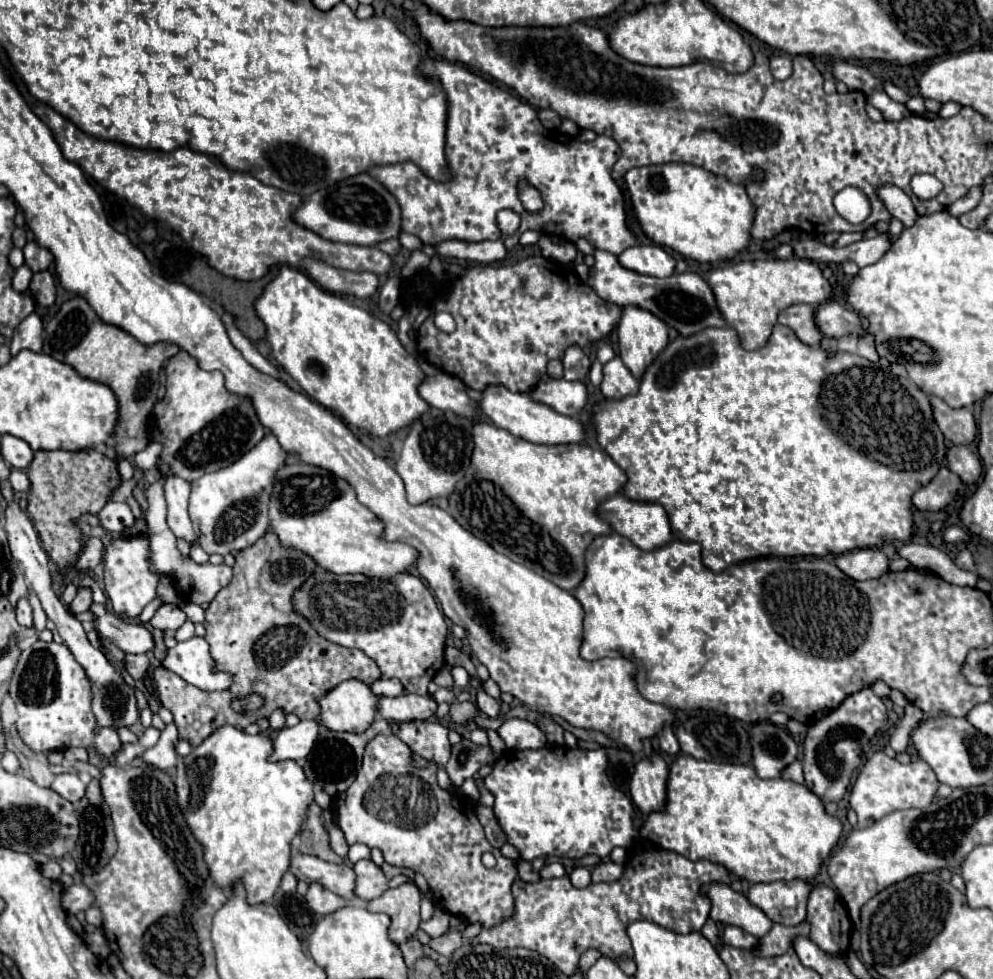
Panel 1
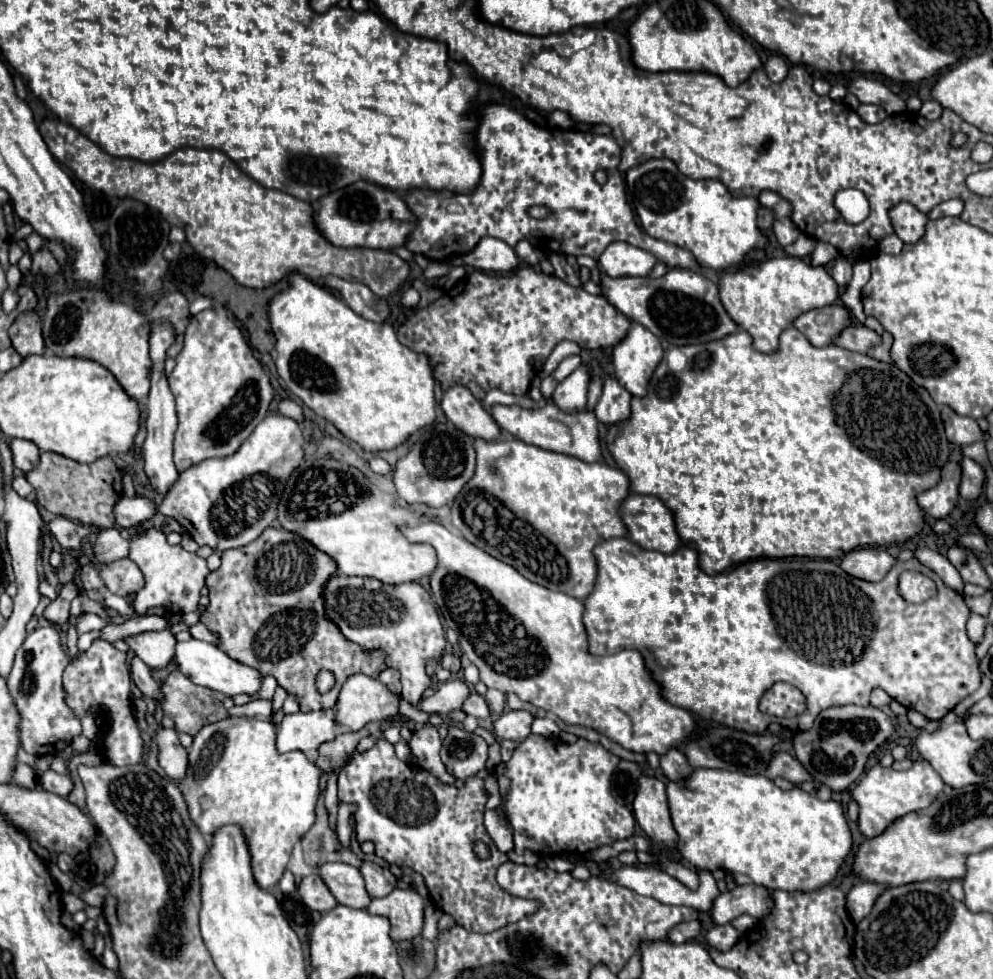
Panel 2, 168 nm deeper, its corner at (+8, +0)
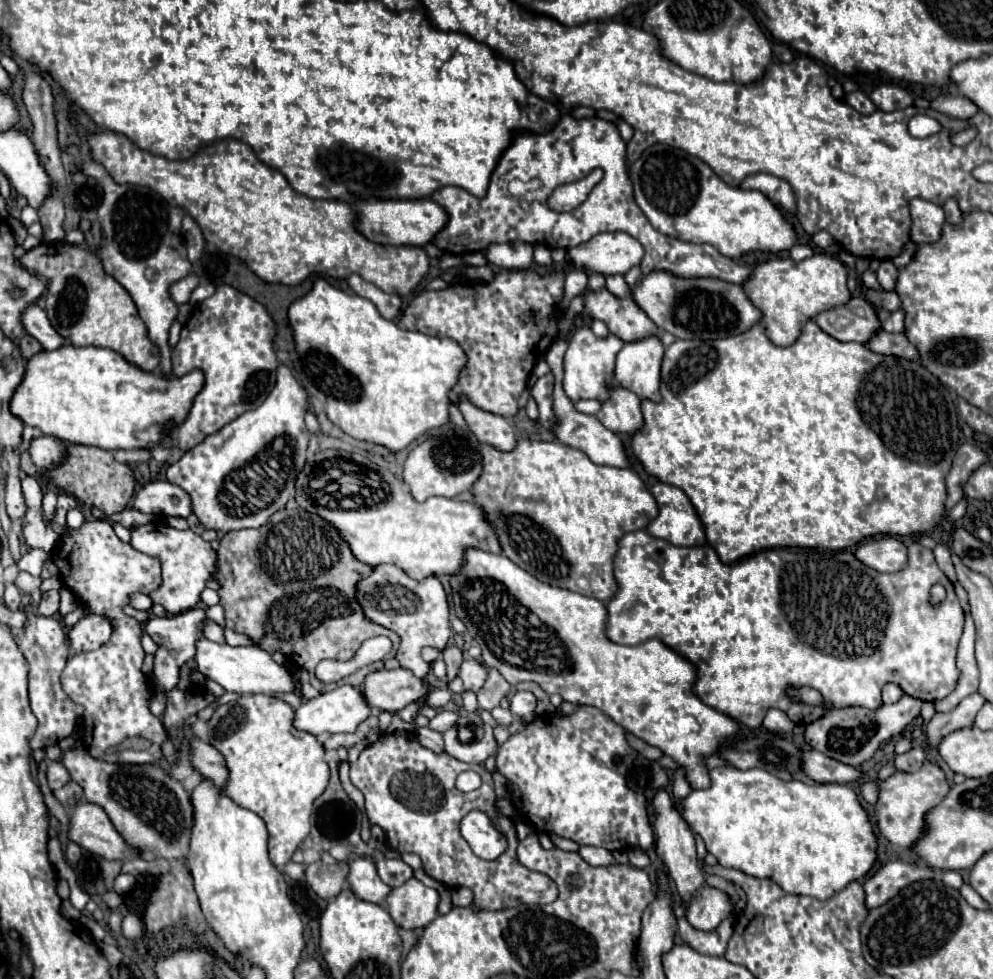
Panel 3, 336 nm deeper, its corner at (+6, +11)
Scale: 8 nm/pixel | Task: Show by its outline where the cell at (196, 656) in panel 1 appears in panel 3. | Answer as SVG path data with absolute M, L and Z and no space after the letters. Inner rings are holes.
M206 638L198 640L196 644L196 666L198 672L202 672L206 678L218 682L226 692L236 692L236 694L274 694L274 692L294 692L296 690L296 680L294 674L274 662L272 654L262 650L260 646L238 646L232 648L228 644L216 644Z

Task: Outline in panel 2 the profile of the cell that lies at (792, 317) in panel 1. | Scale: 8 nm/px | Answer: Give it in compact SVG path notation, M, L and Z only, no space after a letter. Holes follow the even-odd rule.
M828 305L822 309L812 309L802 313L792 321L792 327L796 327L800 333L806 335L806 339L814 347L830 345L832 339L850 323L850 313L842 305Z

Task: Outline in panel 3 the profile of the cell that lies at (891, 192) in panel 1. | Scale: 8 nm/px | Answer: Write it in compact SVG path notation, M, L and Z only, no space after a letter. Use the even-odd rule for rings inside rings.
M914 198L910 202L912 212L912 242L914 244L930 244L940 240L944 226L944 210L932 202L922 198Z

